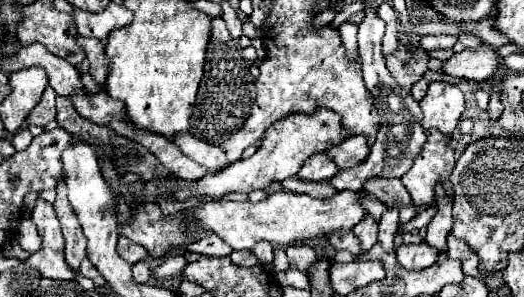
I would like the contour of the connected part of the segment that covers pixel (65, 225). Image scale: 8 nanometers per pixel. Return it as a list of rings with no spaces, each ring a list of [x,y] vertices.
[[[59,180],[57,186],[57,200],[53,202],[55,214],[61,222],[61,232],[65,238],[65,260],[67,264],[77,272],[81,260],[85,258],[85,246],[87,246],[87,238],[83,236],[83,228],[77,222],[77,216],[67,200],[67,188],[63,184],[63,180]]]

